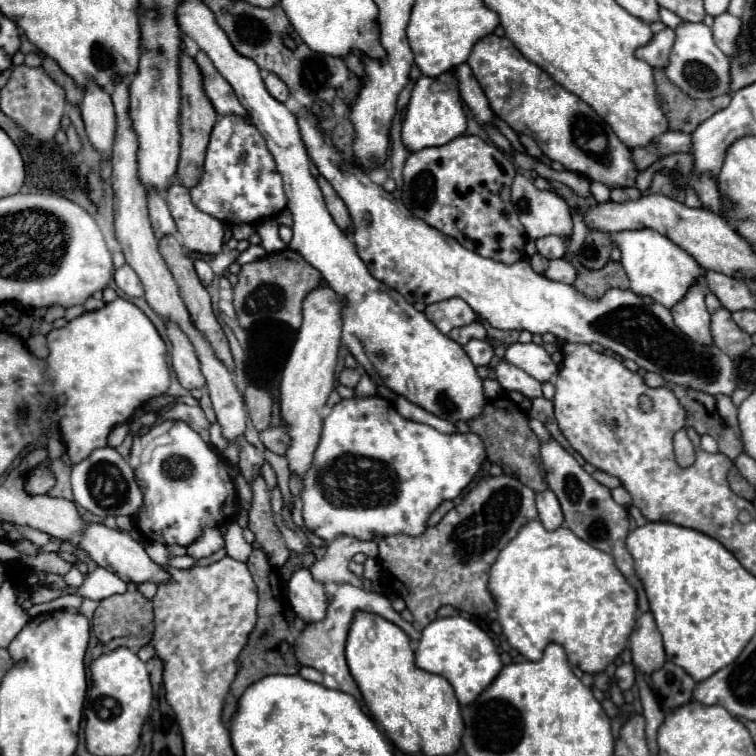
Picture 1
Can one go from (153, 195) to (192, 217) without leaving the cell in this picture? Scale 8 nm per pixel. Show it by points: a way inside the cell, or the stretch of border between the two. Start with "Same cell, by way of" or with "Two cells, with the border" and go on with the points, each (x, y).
Two cells, with the border (166, 192), (166, 202), (169, 206), (170, 212), (172, 213), (172, 218), (176, 223), (177, 235)

